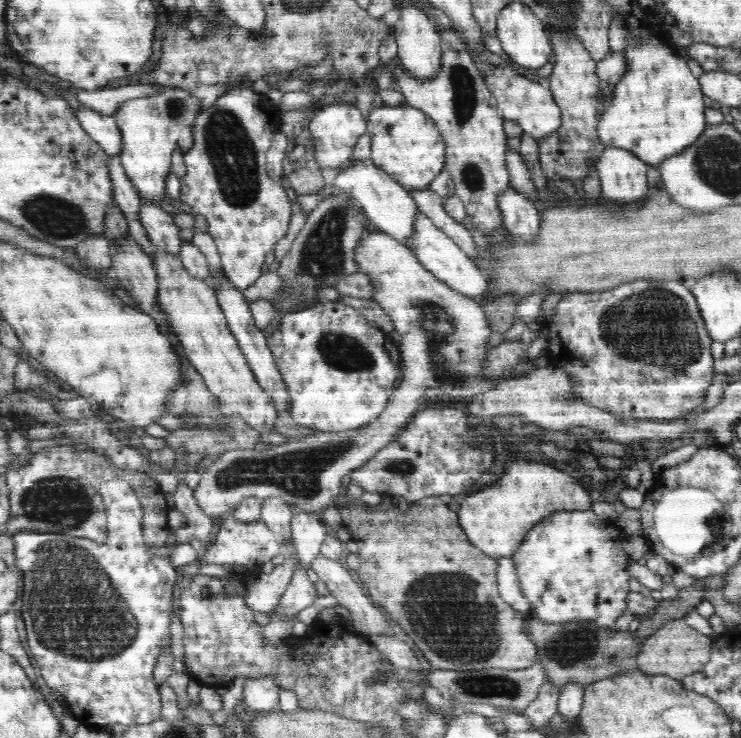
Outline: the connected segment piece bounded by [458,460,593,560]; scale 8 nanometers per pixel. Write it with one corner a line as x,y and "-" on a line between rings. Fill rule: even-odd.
512,460
506,462
504,474
496,484
489,484
484,490
464,499
458,510
458,520
464,530
472,530
465,532
470,543
498,560
515,555
528,530
544,517
562,511
588,510
592,509
592,505
588,490
575,479
575,474
565,473
560,467
556,469
542,462

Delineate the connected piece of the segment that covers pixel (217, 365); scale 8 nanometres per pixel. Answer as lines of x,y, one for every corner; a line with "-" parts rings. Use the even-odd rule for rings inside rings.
154,247
151,263
156,271
158,281
157,306
160,306
159,309
165,312
167,325
175,334
176,339
178,339
178,343
182,347
181,352
187,356
192,368
201,374
207,389
217,396
219,409
223,411
223,414
227,414
228,417
238,415
242,420
246,421
246,424
259,433
271,432
279,411
275,407
275,403
272,402
270,395
265,392
256,380
252,369
247,363
247,358
238,345
237,339
228,328
226,317
217,301
215,290
207,281
195,279
186,270
179,255

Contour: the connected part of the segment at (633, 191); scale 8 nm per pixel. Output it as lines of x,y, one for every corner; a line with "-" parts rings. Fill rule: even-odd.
606,147
596,164
602,198
612,202
634,202
646,196
649,164
629,150

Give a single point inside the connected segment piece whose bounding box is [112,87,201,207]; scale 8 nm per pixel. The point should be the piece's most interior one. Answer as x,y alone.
151,127

